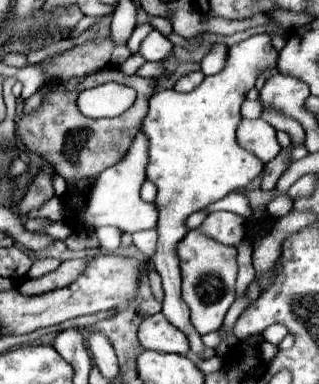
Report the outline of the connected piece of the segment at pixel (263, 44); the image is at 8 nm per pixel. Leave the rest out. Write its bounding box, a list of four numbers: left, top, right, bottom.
[141,34,277,356]

